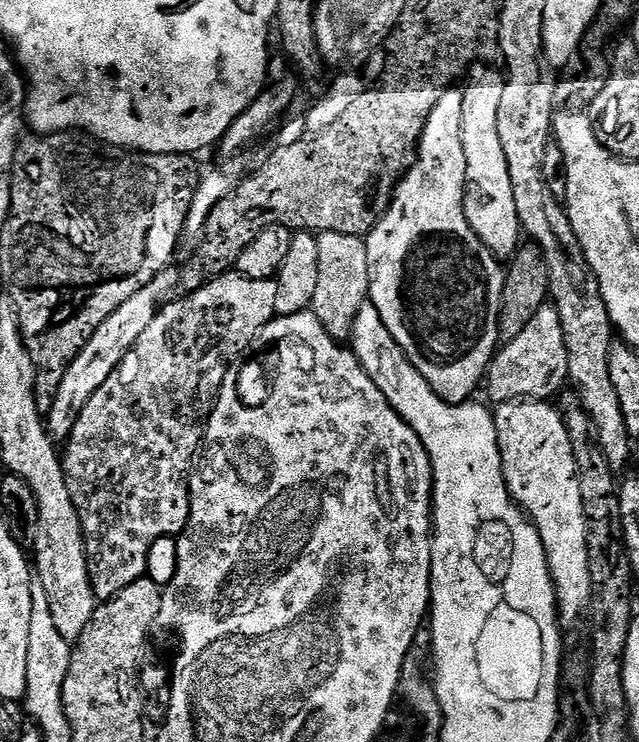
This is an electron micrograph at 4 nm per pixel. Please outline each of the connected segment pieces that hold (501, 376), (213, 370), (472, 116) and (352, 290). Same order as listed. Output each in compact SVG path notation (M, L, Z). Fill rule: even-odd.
M546 306L538 310L538 314L530 318L526 330L522 330L518 338L507 341L497 351L486 373L488 396L496 406L521 398L548 402L553 399L552 395L555 397L568 383L566 334L562 332L562 318L558 318L555 306Z
M238 271L224 273L223 276L213 276L208 283L203 284L197 292L181 295L181 300L173 299L165 303L160 312L157 313L154 322L144 331L143 336L138 338L138 342L124 356L124 361L98 386L98 390L86 402L78 422L74 426L72 435L66 441L62 456L66 461L64 473L66 474L66 486L72 495L74 506L80 512L80 521L84 531L84 545L88 551L88 573L92 579L92 589L97 601L103 602L113 600L119 592L126 590L134 582L145 579L148 571L148 555L158 542L158 538L170 536L179 537L188 524L188 515L192 513L192 494L190 491L190 473L198 459L200 445L204 442L204 430L216 400L220 396L221 389L224 388L228 379L228 370L233 367L234 362L239 361L244 355L243 352L256 340L259 332L263 333L267 329L268 323L275 320L276 303L278 302L278 283L275 279L259 280L258 278L246 278Z
M487 63L472 65L466 76L468 101L462 105L462 150L466 150L464 213L474 234L478 234L480 241L498 258L515 256L522 244L518 206L514 202L514 186L510 184L510 166L506 164L502 138L498 136L498 112L502 107L505 79L503 71L495 72Z
M324 232L318 237L318 290L314 292L310 311L322 322L337 342L352 336L356 319L364 304L369 303L369 262L367 241L360 236Z

